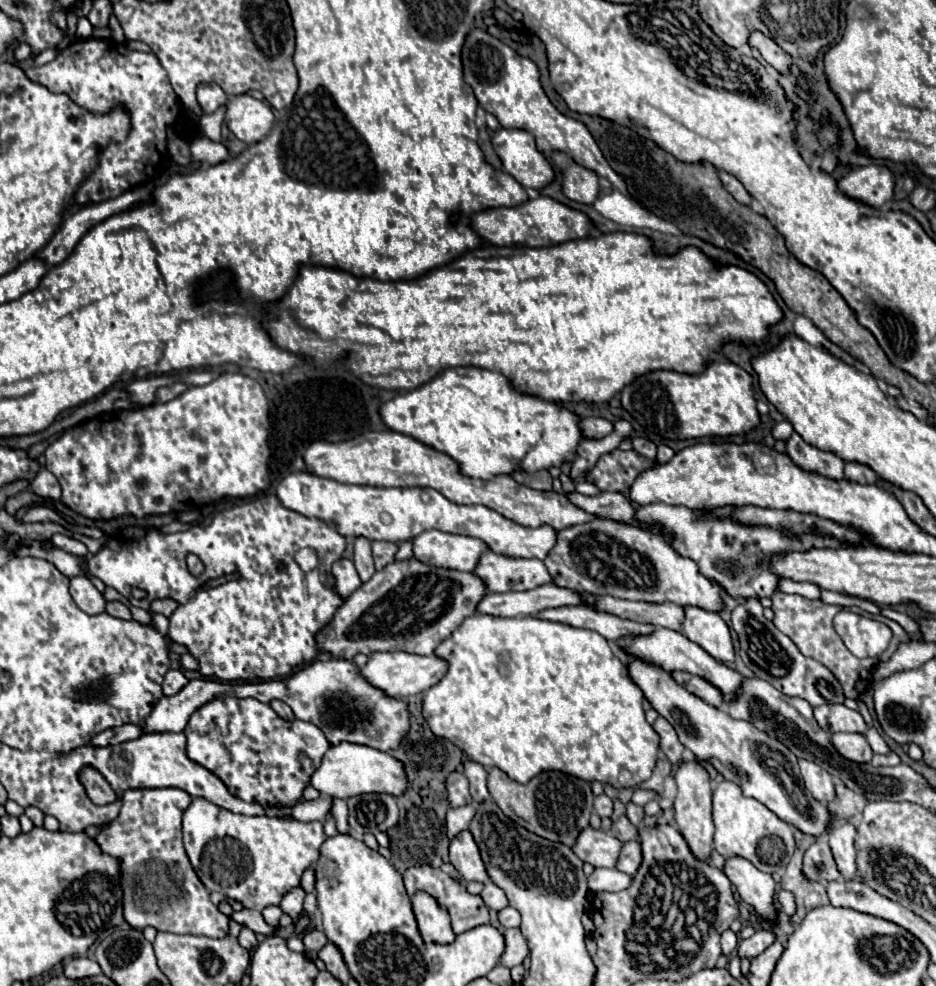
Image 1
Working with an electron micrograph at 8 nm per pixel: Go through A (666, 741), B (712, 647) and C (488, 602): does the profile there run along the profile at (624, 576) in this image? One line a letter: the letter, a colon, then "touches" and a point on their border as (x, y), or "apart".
A: apart
B: touches (702, 608)
C: touches (564, 587)

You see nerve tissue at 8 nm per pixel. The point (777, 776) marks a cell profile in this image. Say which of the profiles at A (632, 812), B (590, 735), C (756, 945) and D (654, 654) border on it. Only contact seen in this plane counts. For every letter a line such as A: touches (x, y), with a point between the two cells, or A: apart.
A: apart
B: touches (634, 681)
C: apart
D: touches (652, 664)

